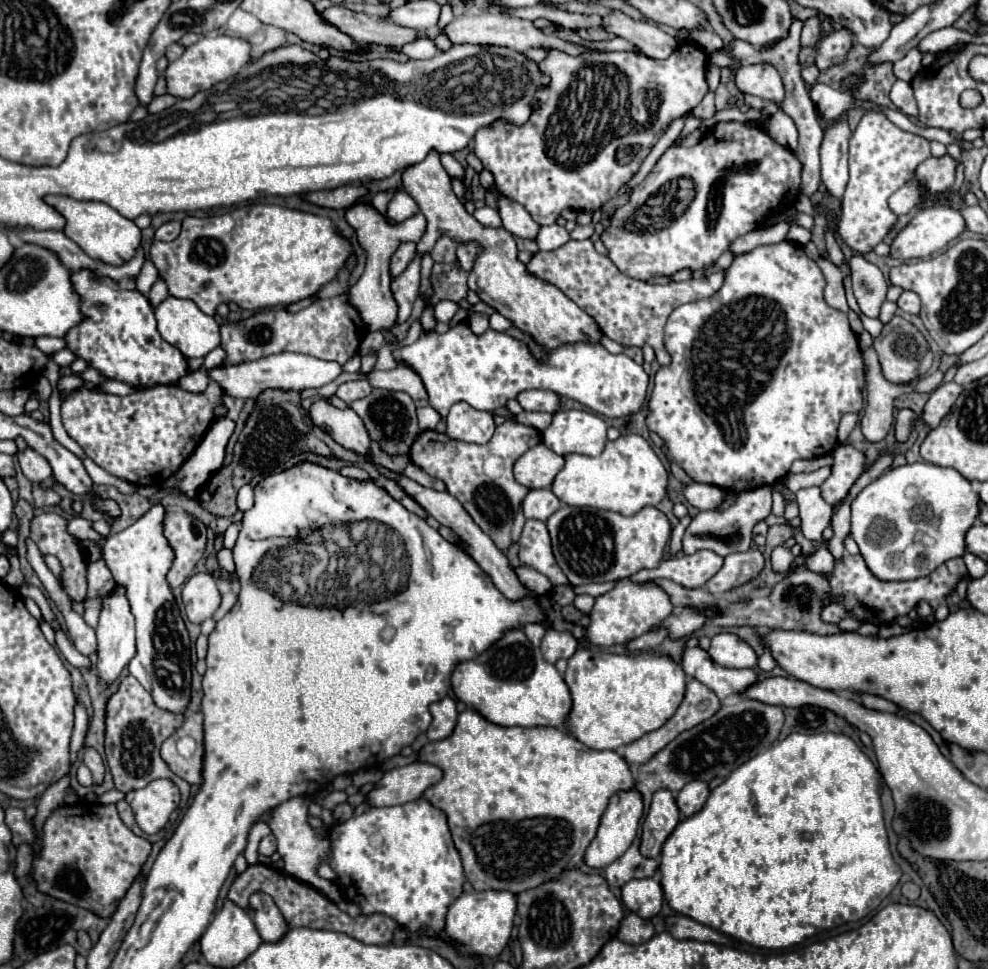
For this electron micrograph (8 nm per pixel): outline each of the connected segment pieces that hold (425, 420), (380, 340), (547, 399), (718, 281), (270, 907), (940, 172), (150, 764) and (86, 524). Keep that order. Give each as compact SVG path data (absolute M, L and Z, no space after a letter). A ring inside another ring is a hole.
M419 407L417 409L417 419L421 429L435 429L435 425L441 421L441 415L433 407Z
M381 331L369 332L361 342L360 355L378 353L378 351L385 345L385 340Z
M537 389L519 393L517 401L523 405L525 411L547 411L547 413L555 413L561 407L559 395L555 395L551 391L537 391Z
M591 239L569 241L557 251L539 251L527 263L527 269L533 275L557 285L569 299L573 299L583 311L587 311L595 319L599 329L609 339L621 345L635 345L635 347L649 343L657 355L659 365L671 363L671 357L663 347L663 327L671 311L683 303L711 297L715 291L719 291L725 277L725 271L717 271L681 283L649 285L645 281L637 281L623 275L611 259L595 251Z
M253 893L249 897L249 909L253 913L253 923L263 941L277 941L281 939L281 935L285 935L287 923L269 895Z
M949 155L939 159L929 157L917 167L915 179L919 179L927 187L929 195L945 195L955 181L955 165L957 161Z
M127 675L121 681L119 691L107 703L107 735L105 735L107 765L119 791L135 791L147 787L155 779L171 779L181 791L181 807L187 805L189 783L177 777L159 755L161 743L183 725L183 719L185 719L183 715L159 709L153 703L153 697L141 687L141 683L135 677Z
M73 517L73 519L69 521L69 533L75 535L75 537L79 537L81 541L91 541L91 543L95 543L99 549L105 545L105 539L107 539L107 537L103 537L101 533L97 533L97 531L93 529L93 521L89 521L89 519L85 519L85 517Z

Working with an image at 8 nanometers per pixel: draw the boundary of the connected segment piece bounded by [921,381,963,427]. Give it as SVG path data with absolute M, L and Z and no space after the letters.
M955 381L939 385L931 393L931 397L929 397L927 405L925 405L925 411L923 411L923 417L921 419L925 423L929 423L931 427L937 427L939 421L949 413L949 409L955 403L955 399L961 395L961 391L963 391L963 387L957 385Z

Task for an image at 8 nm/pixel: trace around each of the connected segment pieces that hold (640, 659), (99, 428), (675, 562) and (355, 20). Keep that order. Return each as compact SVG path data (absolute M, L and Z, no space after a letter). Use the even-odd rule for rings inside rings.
M577 649L569 659L565 683L573 697L567 729L591 749L617 749L641 735L655 731L681 705L687 675L669 655L609 653L601 649Z
M209 383L205 393L189 393L179 387L157 385L135 391L127 397L107 395L81 387L67 393L61 403L61 419L73 441L107 473L137 487L161 487L175 475L201 443L213 423L213 409L221 403L221 387Z
M697 551L693 555L669 557L657 569L643 569L632 575L635 582L671 579L687 589L703 587L723 565L723 559L713 551Z
M331 5L323 11L319 11L321 19L325 23L337 27L339 31L347 33L359 43L381 43L381 45L393 45L393 47L403 47L405 43L411 43L417 37L425 37L427 33L419 33L407 27L399 27L387 21L381 21L377 17L369 17L365 13L355 13L349 11L341 5Z

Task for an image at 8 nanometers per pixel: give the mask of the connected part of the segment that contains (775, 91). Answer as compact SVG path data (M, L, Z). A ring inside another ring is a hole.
M769 63L743 65L743 67L739 67L735 81L743 93L771 101L781 109L781 101L785 99L785 89L783 89L783 81L773 65L769 65Z

